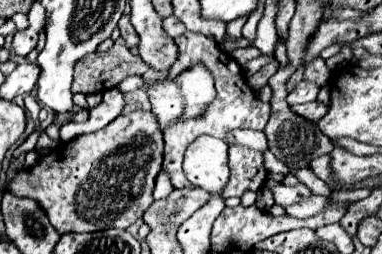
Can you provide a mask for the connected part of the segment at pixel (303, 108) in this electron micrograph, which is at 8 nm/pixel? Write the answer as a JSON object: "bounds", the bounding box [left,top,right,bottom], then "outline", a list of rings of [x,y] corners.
{"bounds":[292,102,328,122],"outline":[[[308,102],[308,104],[298,104],[292,108],[298,116],[306,118],[306,120],[312,120],[312,122],[318,122],[326,112],[328,112],[328,106],[322,104],[322,102]]]}

